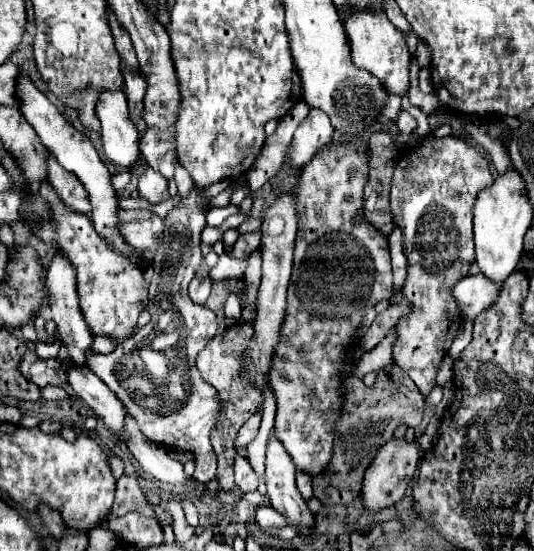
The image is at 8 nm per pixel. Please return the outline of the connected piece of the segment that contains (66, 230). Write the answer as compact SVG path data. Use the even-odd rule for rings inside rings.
M44 184L38 196L24 198L20 214L24 220L40 218L42 224L36 234L44 240L46 246L60 248L64 256L68 256L68 260L74 264L78 272L80 308L90 332L94 336L114 338L116 342L130 338L132 330L136 328L138 314L148 308L148 288L142 270L138 266L132 266L132 262L120 258L120 254L112 254L112 250L108 250L108 244L96 234L92 220L84 214L68 210L60 202L60 198L56 198L56 192L50 184Z

